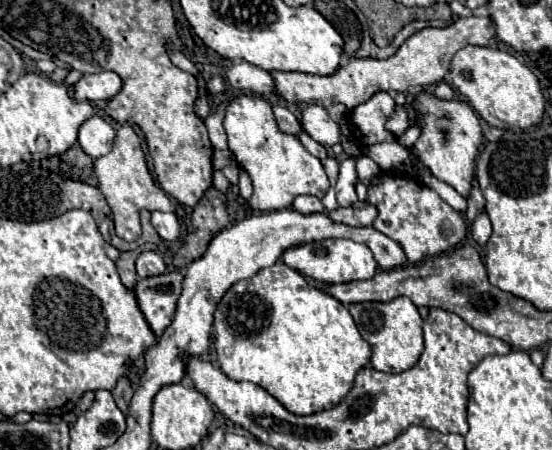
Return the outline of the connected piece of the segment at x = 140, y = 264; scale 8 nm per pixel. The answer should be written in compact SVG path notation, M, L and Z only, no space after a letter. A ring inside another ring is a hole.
M142 252L136 260L136 270L140 278L148 278L148 276L160 276L166 270L166 264L162 260L162 256L158 256L156 252Z

